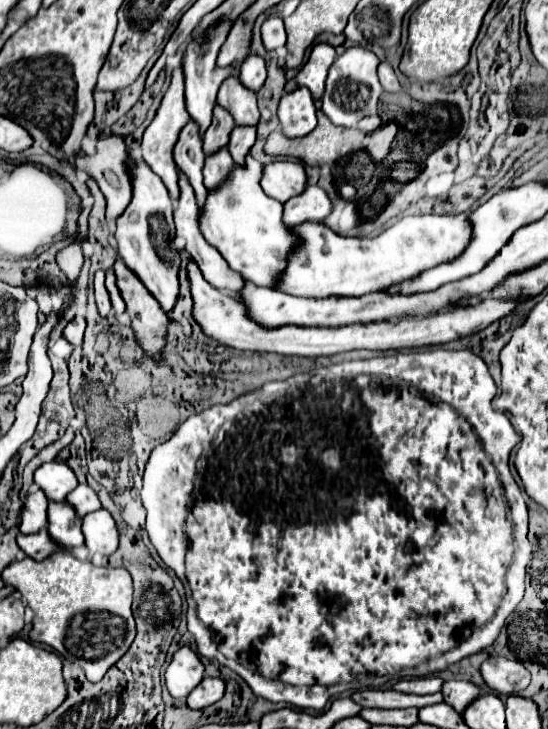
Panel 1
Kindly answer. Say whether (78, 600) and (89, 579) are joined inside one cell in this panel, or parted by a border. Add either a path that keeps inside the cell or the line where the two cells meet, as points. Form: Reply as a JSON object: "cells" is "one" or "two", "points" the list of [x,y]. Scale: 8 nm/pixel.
{"cells":"one","points":[[82,589]]}

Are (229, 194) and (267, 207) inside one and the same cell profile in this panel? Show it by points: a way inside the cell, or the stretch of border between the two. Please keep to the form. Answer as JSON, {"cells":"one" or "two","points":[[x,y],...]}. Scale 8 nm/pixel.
{"cells":"one","points":[[248,202]]}

